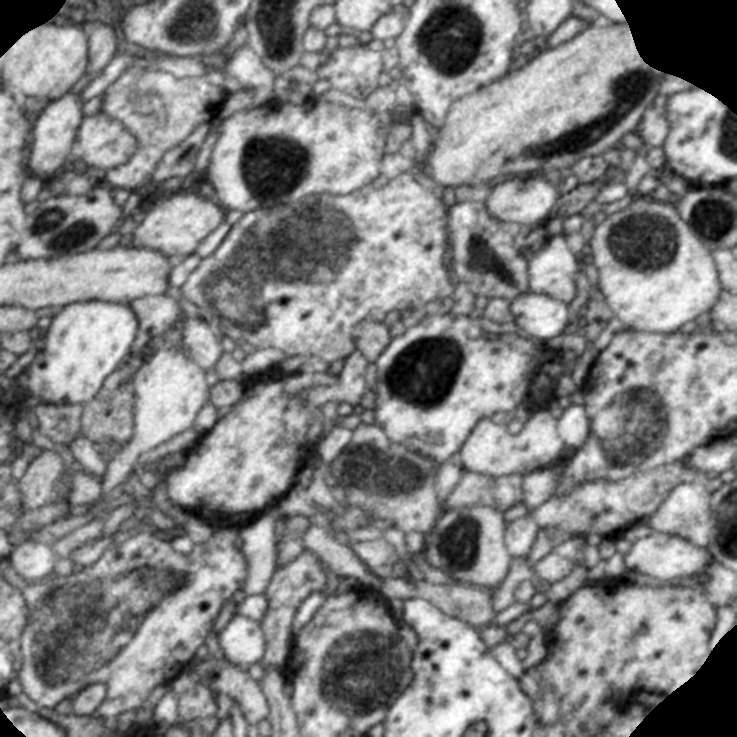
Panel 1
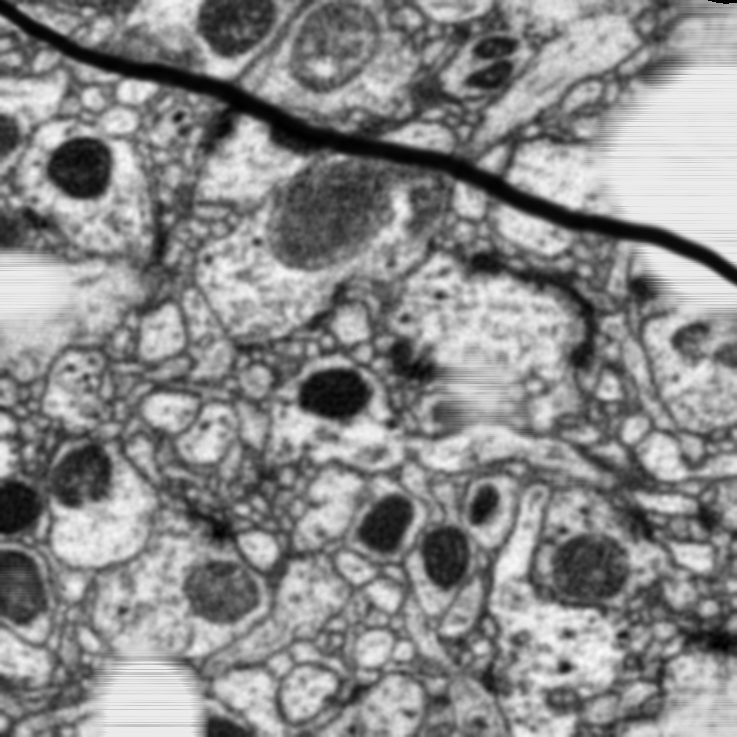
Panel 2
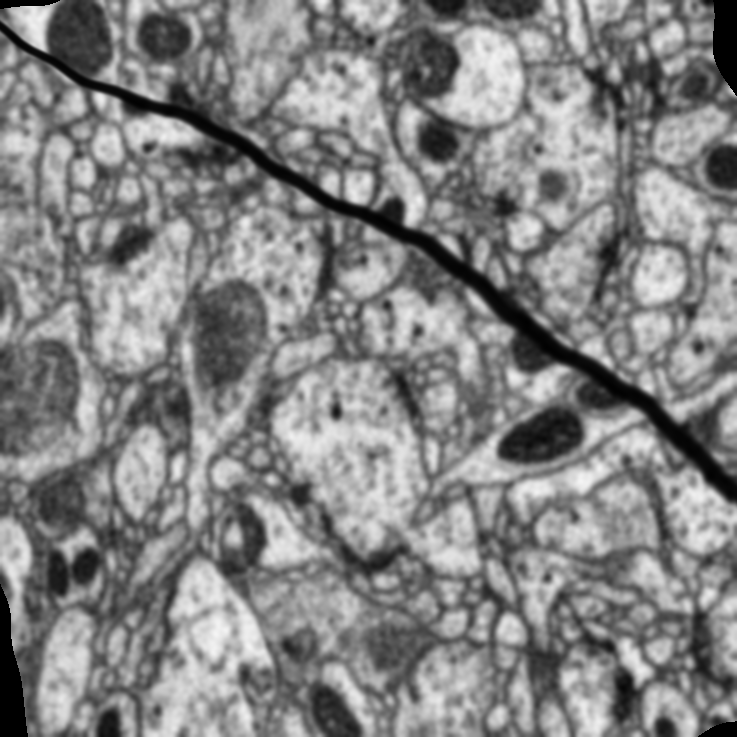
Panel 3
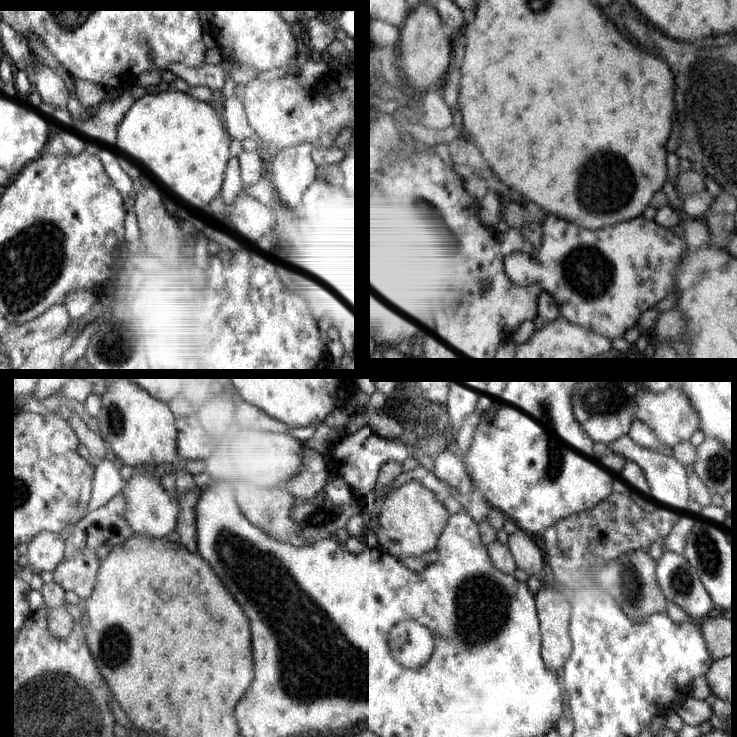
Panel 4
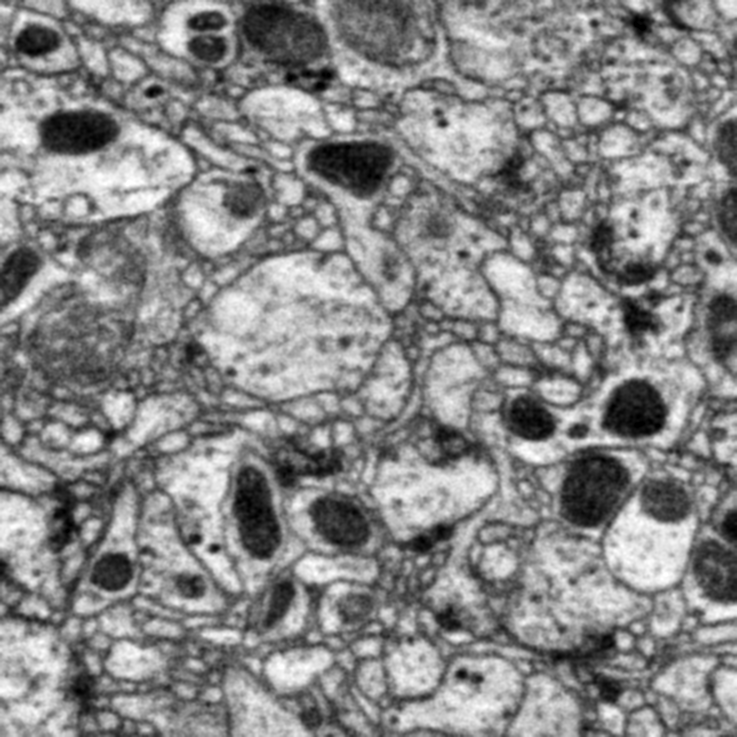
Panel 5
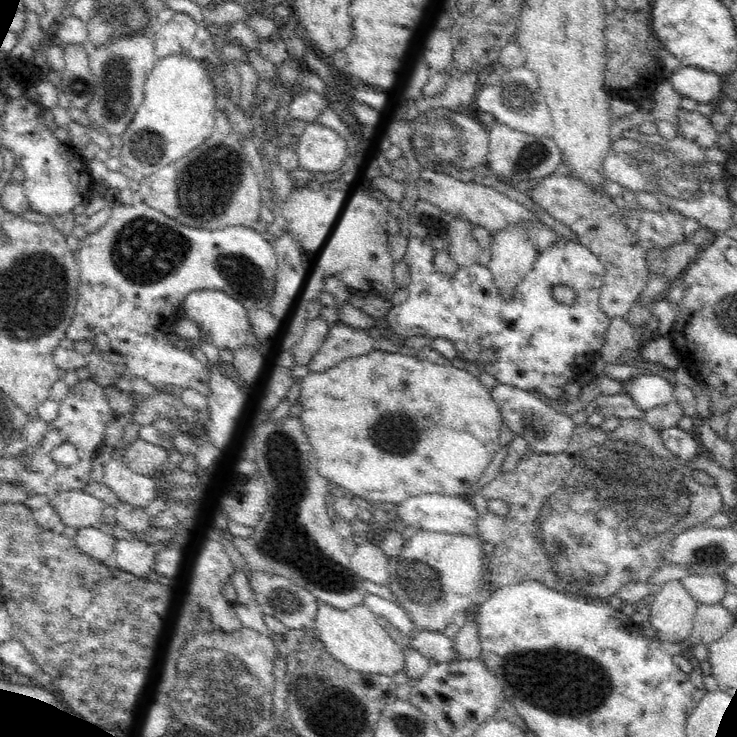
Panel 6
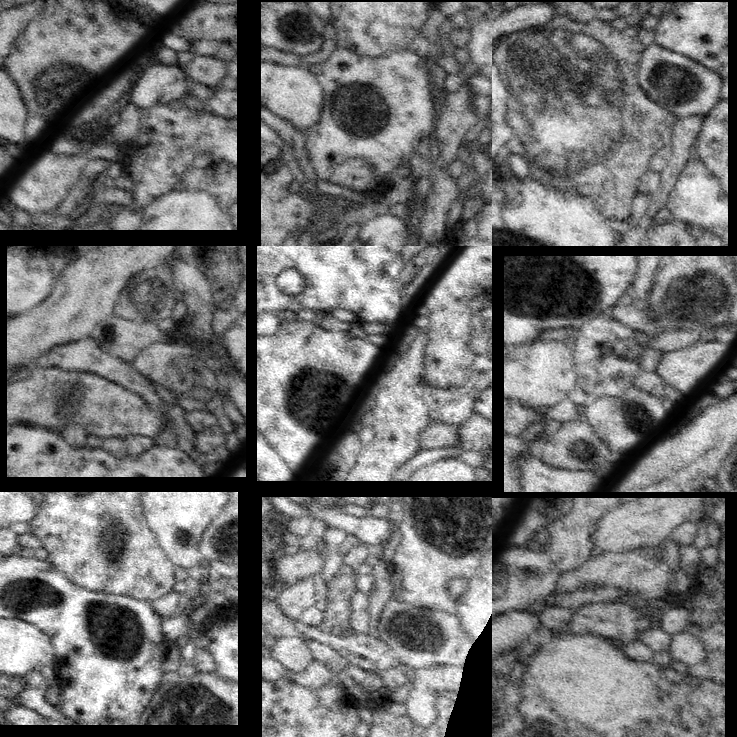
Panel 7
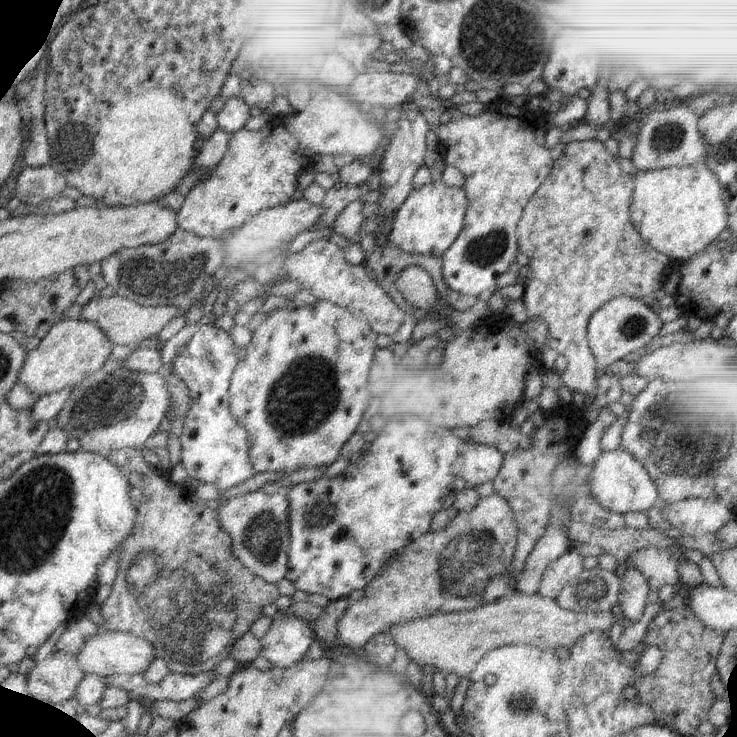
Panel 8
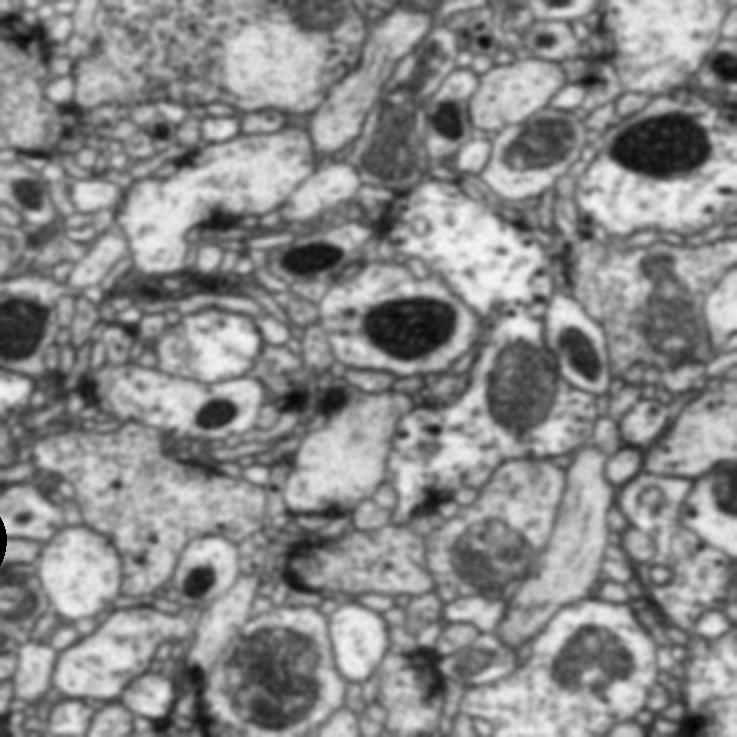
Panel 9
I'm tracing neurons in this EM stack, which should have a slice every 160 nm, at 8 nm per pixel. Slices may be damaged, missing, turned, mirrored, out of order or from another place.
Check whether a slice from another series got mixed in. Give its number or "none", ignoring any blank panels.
4

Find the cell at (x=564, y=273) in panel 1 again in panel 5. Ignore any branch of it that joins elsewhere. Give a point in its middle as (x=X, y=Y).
(x=559, y=387)

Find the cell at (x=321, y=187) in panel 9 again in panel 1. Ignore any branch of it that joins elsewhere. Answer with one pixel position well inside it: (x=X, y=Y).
(x=527, y=201)

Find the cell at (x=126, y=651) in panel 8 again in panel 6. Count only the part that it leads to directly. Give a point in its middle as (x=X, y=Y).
(x=673, y=614)

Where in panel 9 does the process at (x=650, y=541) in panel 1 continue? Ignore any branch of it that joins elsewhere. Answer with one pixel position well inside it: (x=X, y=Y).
(x=358, y=637)

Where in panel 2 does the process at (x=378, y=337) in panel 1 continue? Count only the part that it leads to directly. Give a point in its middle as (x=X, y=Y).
(x=351, y=325)

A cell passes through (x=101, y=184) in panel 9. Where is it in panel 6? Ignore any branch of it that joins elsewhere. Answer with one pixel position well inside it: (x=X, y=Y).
(x=134, y=488)

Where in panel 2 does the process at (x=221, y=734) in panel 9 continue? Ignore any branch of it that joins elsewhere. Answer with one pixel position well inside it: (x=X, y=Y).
(x=251, y=691)

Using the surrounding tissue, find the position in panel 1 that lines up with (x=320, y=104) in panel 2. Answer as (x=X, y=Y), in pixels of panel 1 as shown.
(x=189, y=138)

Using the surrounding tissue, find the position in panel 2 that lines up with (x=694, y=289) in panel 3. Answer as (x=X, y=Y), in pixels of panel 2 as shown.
(x=339, y=708)

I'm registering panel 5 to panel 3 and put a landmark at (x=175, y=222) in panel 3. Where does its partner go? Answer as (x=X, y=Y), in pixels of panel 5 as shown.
(x=536, y=194)

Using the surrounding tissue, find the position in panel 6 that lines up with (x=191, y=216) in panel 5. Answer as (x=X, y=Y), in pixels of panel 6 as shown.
(x=475, y=567)

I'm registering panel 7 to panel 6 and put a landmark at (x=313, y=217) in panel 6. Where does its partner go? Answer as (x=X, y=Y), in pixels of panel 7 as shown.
(x=5, y=506)

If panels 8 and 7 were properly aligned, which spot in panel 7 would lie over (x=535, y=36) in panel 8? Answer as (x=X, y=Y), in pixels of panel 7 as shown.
(x=212, y=710)

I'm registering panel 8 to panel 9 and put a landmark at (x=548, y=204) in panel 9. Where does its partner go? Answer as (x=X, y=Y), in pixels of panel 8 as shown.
(x=138, y=449)

